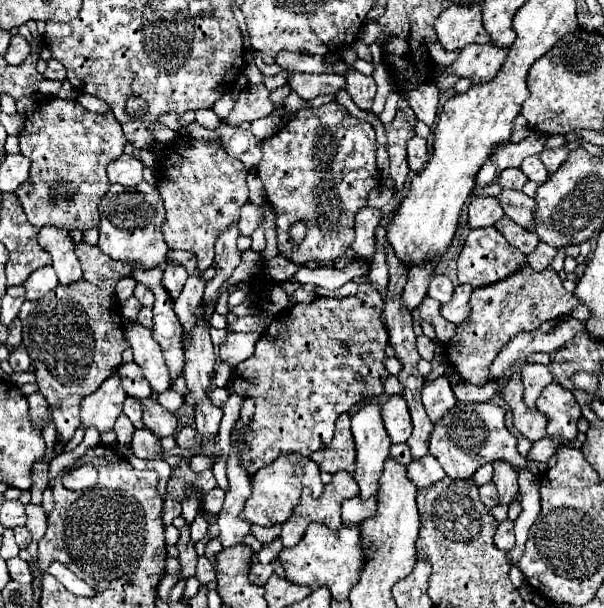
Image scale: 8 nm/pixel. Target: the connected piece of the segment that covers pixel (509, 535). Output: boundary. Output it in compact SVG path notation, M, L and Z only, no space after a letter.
M505 520L499 524L497 532L495 532L495 546L499 550L505 550L509 552L513 546L515 546L515 534L513 534L513 522Z

